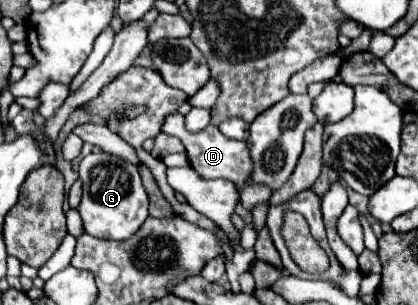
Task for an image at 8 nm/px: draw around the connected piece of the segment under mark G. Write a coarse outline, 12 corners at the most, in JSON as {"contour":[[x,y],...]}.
{"contour":[[79,163],[85,233],[125,241],[147,219],[133,163]]}

